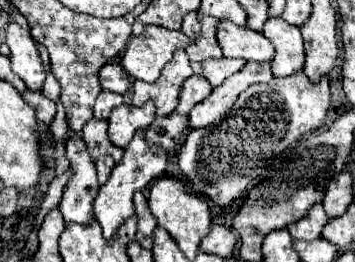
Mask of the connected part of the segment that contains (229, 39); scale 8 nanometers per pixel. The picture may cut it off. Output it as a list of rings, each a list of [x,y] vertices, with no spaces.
[[[220,21],[216,31],[224,57],[242,57],[246,61],[272,61],[274,45],[258,31],[240,27],[230,21]]]

